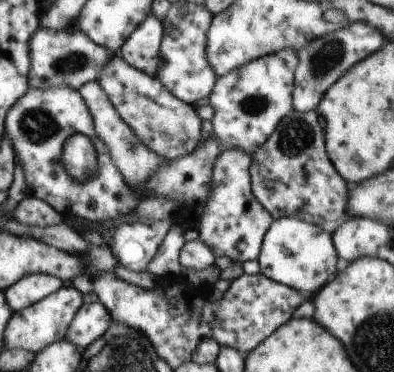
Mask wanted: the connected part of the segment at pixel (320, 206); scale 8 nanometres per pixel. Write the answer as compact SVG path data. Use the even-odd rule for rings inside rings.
M293 110L287 114L253 154L249 172L252 192L273 220L290 217L322 226L324 222L346 218L348 186L329 159L316 110L306 113Z

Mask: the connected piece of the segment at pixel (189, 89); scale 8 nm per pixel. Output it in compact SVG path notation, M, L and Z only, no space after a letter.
M184 3L182 6L173 4L170 6L166 18L163 21L163 35L161 40L161 49L158 58L160 64L156 68L156 78L180 101L193 105L196 100L206 98L212 94L212 88L218 80L218 74L212 70L206 58L206 37L213 14L205 5L194 3Z

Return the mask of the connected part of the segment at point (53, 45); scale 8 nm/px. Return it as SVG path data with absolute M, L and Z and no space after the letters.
M40 28L28 42L30 48L30 72L28 72L28 86L33 88L50 88L50 86L70 86L79 90L86 82L96 81L100 70L118 54L104 46L98 46L84 31L68 32L62 30L48 30Z

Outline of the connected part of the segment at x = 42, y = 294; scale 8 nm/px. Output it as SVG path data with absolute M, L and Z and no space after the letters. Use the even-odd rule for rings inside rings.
M31 274L21 278L4 291L6 302L12 312L20 312L40 302L53 292L58 292L65 283L49 274Z

